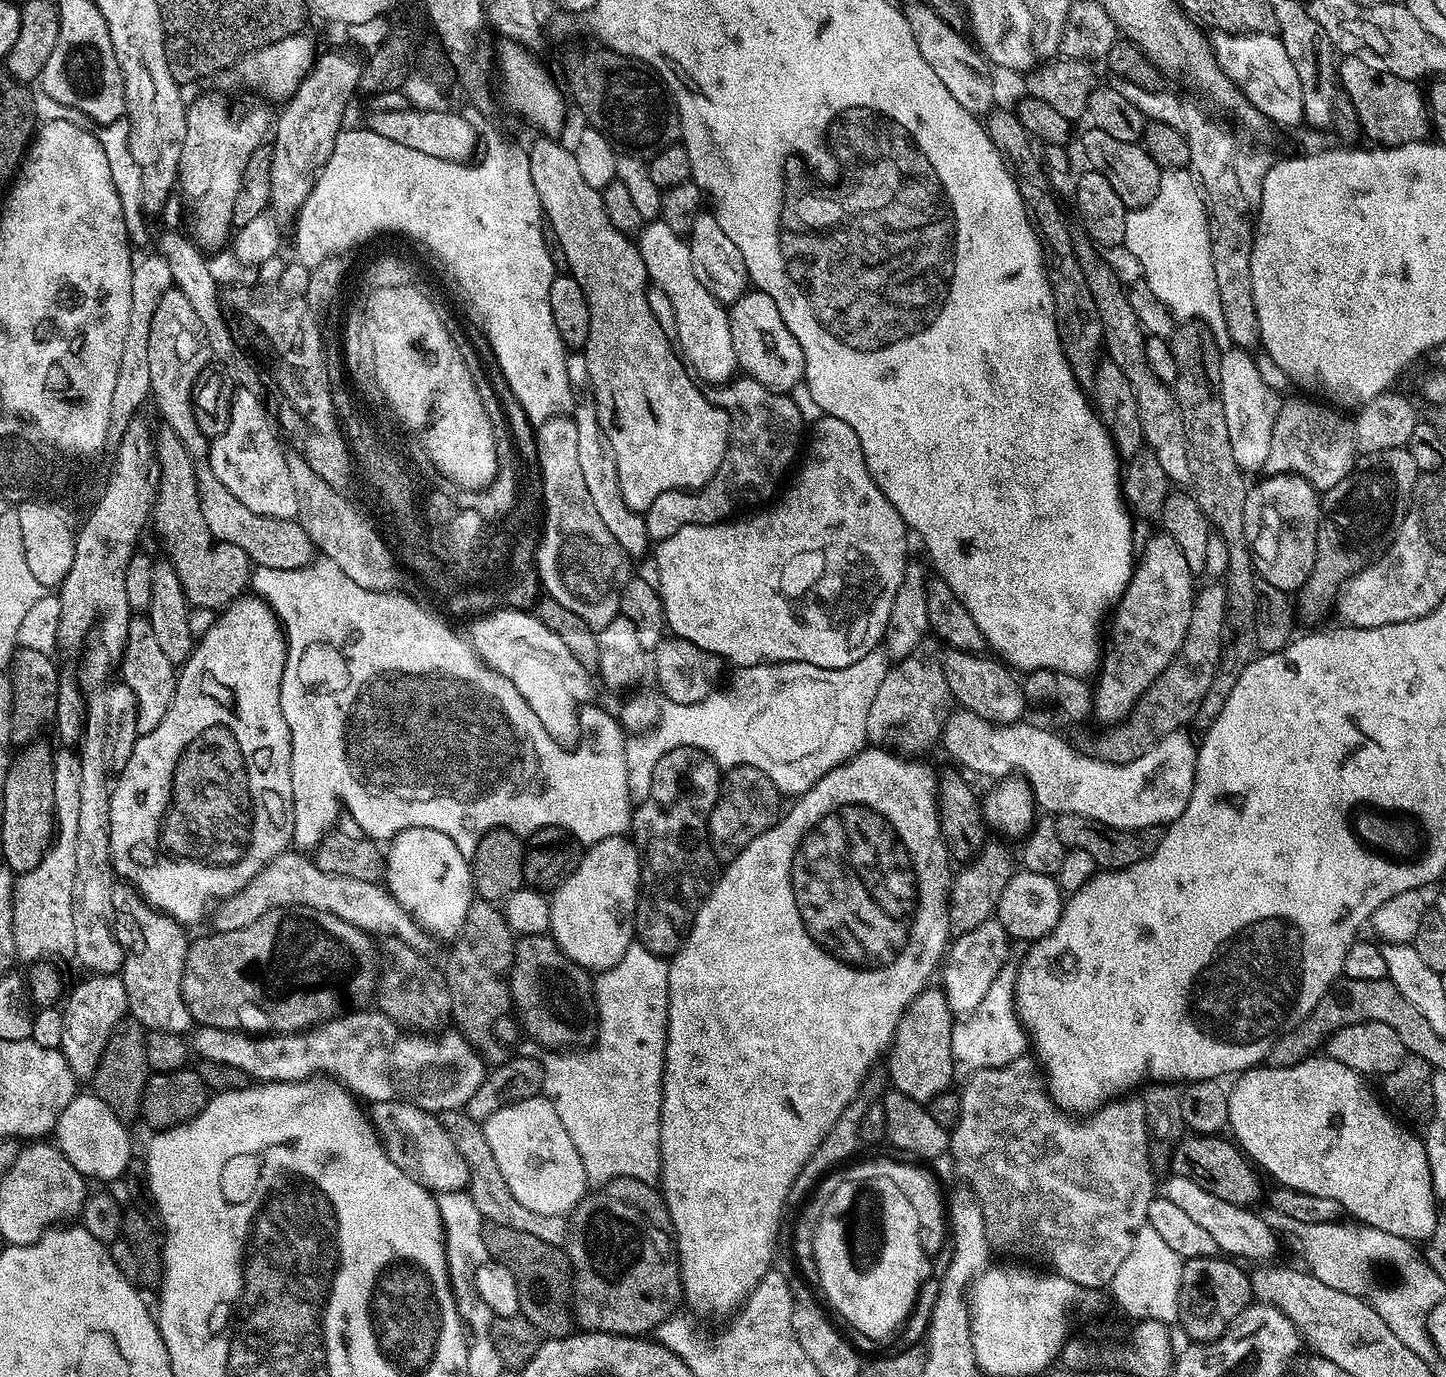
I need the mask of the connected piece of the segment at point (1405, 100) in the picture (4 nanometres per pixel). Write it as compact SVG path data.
M1344 54L1339 57L1338 64L1338 84L1344 87L1344 92L1348 95L1347 103L1350 105L1359 127L1364 128L1364 132L1369 136L1369 141L1375 142L1380 146L1399 148L1401 144L1415 144L1423 141L1424 136L1430 132L1430 113L1428 111L1428 101L1419 83L1411 80L1403 80L1388 71L1383 66L1377 66L1371 59L1365 58L1360 54Z

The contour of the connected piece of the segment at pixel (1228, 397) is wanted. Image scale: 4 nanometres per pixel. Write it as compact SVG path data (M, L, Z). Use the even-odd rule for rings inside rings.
M1235 346L1229 349L1229 352L1225 351L1220 358L1220 389L1222 390L1222 407L1226 410L1226 426L1230 429L1230 446L1234 450L1234 458L1240 469L1258 468L1260 470L1264 468L1264 462L1268 457L1270 438L1282 400L1281 397L1276 397L1275 390L1264 381L1263 374L1252 361L1251 351Z

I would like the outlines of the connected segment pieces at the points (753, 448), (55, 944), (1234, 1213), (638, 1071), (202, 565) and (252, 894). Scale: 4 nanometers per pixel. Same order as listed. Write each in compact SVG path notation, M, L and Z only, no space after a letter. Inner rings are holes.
M740 378L735 381L735 384L740 392L731 392L731 387L728 386L713 387L710 392L712 403L727 414L729 422L728 449L718 470L707 482L695 490L677 490L658 494L658 498L654 498L648 511L643 513L644 526L648 531L649 541L659 542L670 538L670 534L674 534L678 525L682 524L719 524L735 517L741 510L763 505L777 495L784 471L791 466L796 451L799 448L801 451L802 448L802 440L800 444L800 408L791 400L793 398L791 395L783 392L771 392L766 386L762 386L762 382L757 380Z
M57 755L54 760L54 808L57 829L63 830L55 837L43 862L33 870L17 875L12 887L14 906L14 946L16 956L27 962L40 962L51 952L68 952L75 949L74 910L72 891L74 890L74 838L78 826L78 794L80 774L75 759Z
M1172 1174L1169 1177L1169 1180L1162 1184L1162 1196L1178 1206L1187 1217L1191 1217L1196 1225L1202 1226L1203 1230L1212 1234L1221 1253L1261 1252L1264 1256L1270 1256L1275 1252L1276 1236L1272 1233L1271 1226L1258 1213L1252 1212L1256 1210L1248 1206L1222 1202L1222 1198L1214 1198L1210 1190L1202 1190L1198 1182L1185 1176Z
M633 942L622 954L622 958L614 966L599 973L594 980L596 997L596 1020L600 1029L596 1032L596 1045L589 1052L580 1050L556 1050L548 1057L543 1057L544 1090L543 1095L558 1110L558 1118L562 1118L562 1126L566 1126L566 1134L570 1134L570 1142L574 1142L574 1150L578 1150L578 1158L582 1158L582 1166L586 1170L586 1178L593 1185L603 1186L610 1180L625 1176L655 1185L660 1179L660 1107L662 1106L662 1082L664 1081L664 1051L666 1050L666 1030L668 1029L668 966L665 957L646 950L639 942Z
M166 426L161 427L160 437L158 435L155 437L154 453L155 463L158 465L158 487L150 520L152 524L156 523L156 532L164 539L164 548L168 551L165 552L166 559L176 568L181 590L184 591L189 605L200 610L205 610L204 608L221 609L241 591L239 588L243 584L249 583L250 561L248 555L238 546L234 546L230 542L216 540L210 534L210 530L206 526L206 518L202 518L202 506L198 500L198 486L190 454L186 454L186 448L182 446L180 439Z
M296 850L279 852L245 888L235 890L234 898L215 909L216 917L211 927L217 932L242 930L250 926L250 922L258 922L258 918L272 908L313 908L329 912L342 922L350 922L366 934L381 932L384 938L405 940L410 945L417 943L416 939L422 936L420 925L391 896L383 883L326 874L326 870L318 870L315 859L308 857L307 860L304 856L307 855Z

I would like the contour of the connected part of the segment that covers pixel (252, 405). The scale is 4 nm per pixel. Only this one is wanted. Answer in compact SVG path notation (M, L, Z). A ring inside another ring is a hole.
M243 386L235 389L228 425L211 441L208 464L218 474L218 482L245 504L254 514L262 514L279 520L296 516L298 502L294 486L286 471L285 457L280 457L280 440L270 419L265 401ZM269 420L269 421L268 421ZM272 426L274 429L272 429Z

